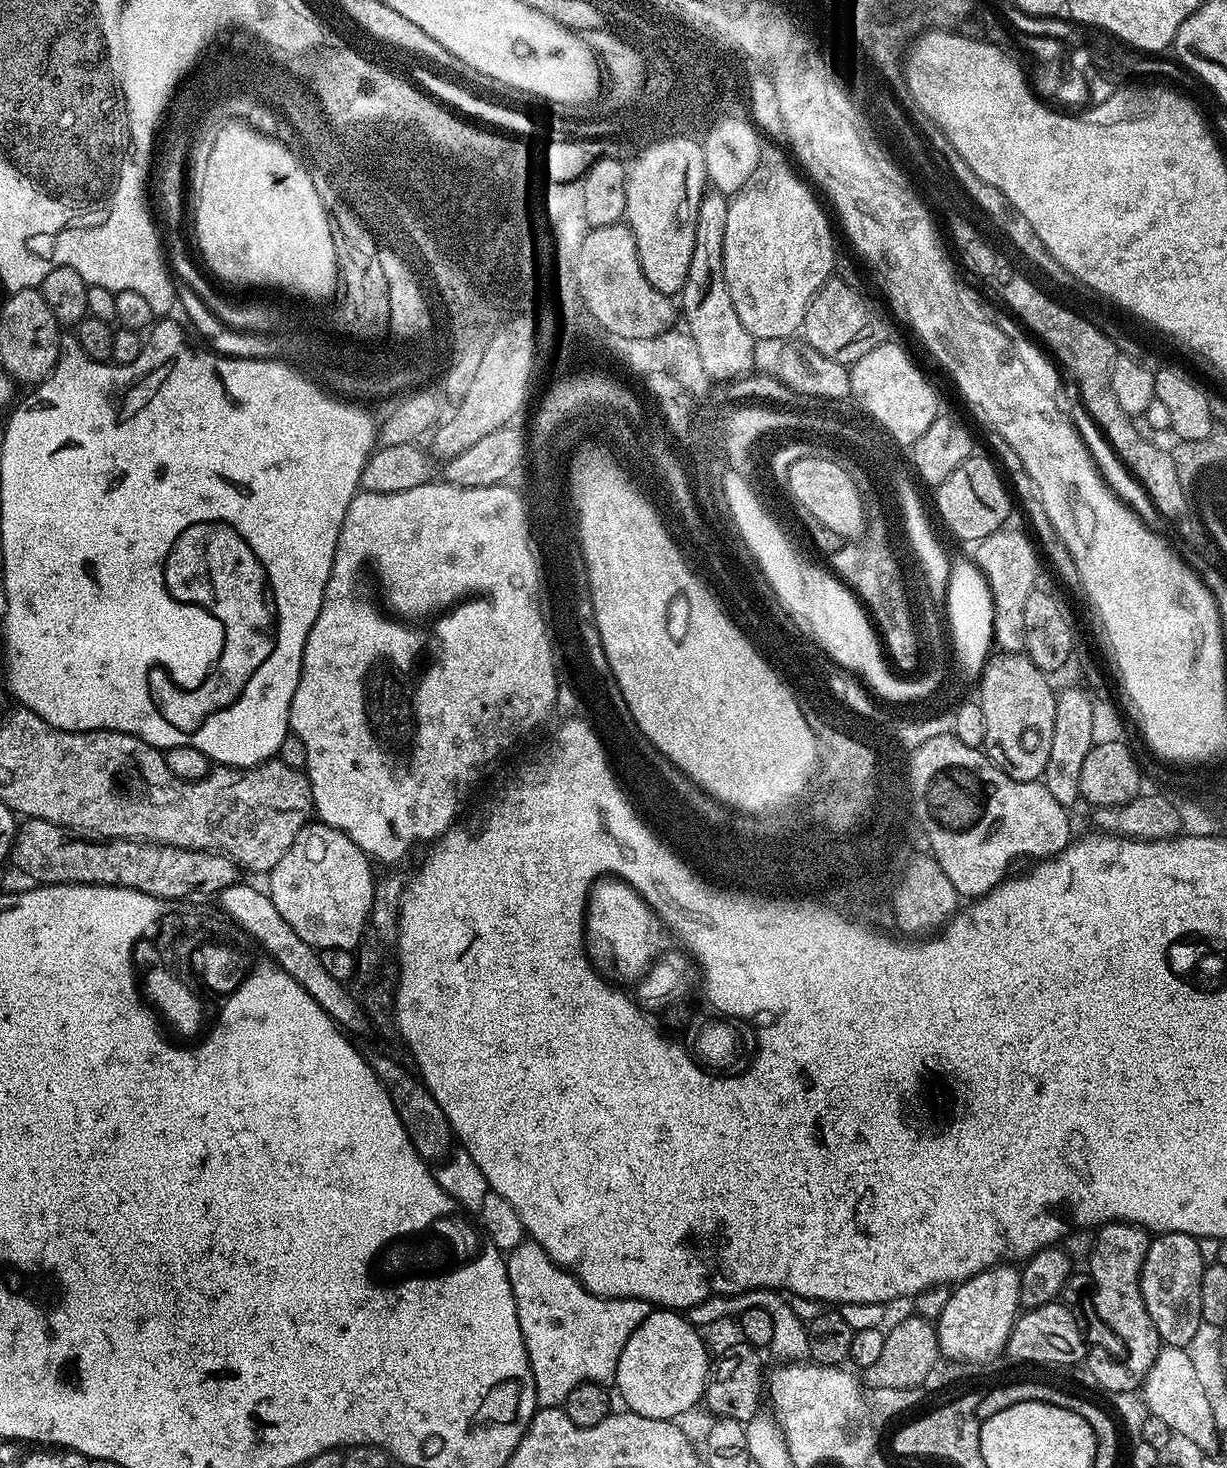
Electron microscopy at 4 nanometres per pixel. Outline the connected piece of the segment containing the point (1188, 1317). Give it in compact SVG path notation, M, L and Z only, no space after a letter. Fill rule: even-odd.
M1166 1232L1149 1243L1140 1271L1140 1289L1161 1341L1169 1348L1187 1349L1188 1343L1202 1329L1202 1274L1205 1267L1195 1236Z

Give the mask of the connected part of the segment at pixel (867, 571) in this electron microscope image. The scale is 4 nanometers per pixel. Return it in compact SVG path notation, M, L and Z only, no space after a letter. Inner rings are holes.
M848 542L832 554L831 571L856 593L860 603L870 613L882 637L887 659L901 673L911 673L912 656L916 656L916 644L912 644L912 628L908 628L908 612L904 612L904 600L900 600L900 580L896 580L896 568L892 568L892 560L888 560L888 552L884 552L880 544L865 543L861 548L856 547L860 546Z

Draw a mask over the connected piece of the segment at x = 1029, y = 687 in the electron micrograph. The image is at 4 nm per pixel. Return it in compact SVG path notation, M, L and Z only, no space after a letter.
M997 655L991 657L978 680L978 703L986 717L982 751L1010 778L1039 781L1046 770L1046 758L1050 758L1057 693L1048 685L1049 677L1027 657Z

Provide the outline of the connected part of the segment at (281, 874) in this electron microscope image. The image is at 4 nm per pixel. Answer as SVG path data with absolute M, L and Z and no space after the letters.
M323 822L305 823L303 830L294 838L290 850L278 858L278 862L267 873L266 891L271 896L278 914L290 922L290 930L302 938L310 947L317 950L326 948L357 947L356 943L364 936L364 928L369 927L372 913L372 898L374 877L373 865L368 853L359 848L356 843L342 830Z

